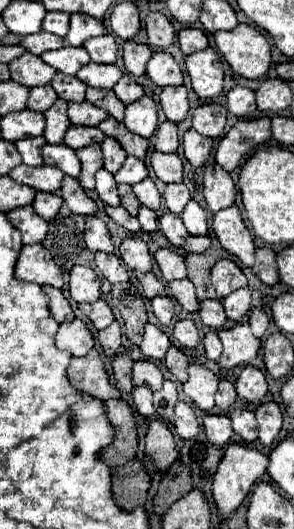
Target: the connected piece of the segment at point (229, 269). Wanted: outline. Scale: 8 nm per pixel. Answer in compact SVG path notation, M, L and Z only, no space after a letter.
M219 260L211 270L211 282L221 298L235 292L237 288L247 286L247 278L233 260Z

